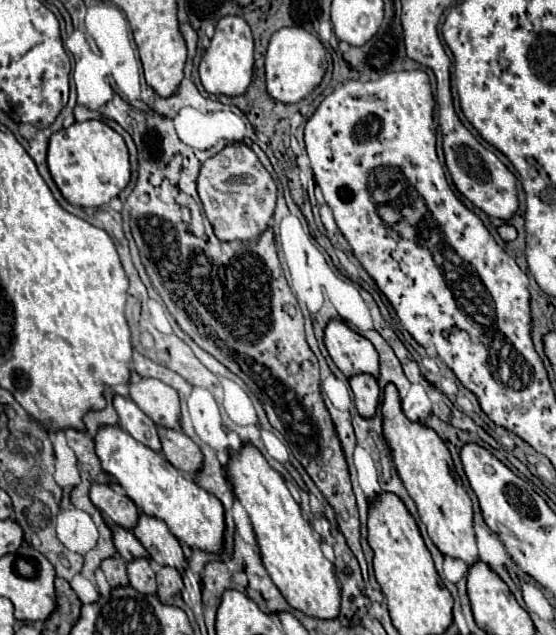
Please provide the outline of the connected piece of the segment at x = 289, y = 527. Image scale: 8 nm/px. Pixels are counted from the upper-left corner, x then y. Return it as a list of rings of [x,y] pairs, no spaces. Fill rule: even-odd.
[[[243,445],[243,451],[235,453],[229,459],[227,469],[233,475],[235,495],[241,501],[241,505],[245,507],[245,511],[249,513],[249,519],[253,523],[259,553],[261,553],[261,561],[263,561],[263,565],[267,569],[269,577],[273,579],[275,587],[281,591],[281,595],[289,603],[289,607],[297,609],[297,611],[301,611],[305,615],[313,615],[315,619],[333,619],[333,615],[339,615],[339,611],[341,611],[341,587],[339,587],[339,581],[335,577],[335,567],[333,567],[331,561],[327,561],[323,557],[321,543],[313,535],[311,523],[305,519],[301,507],[293,501],[283,477],[275,469],[271,469],[269,463],[265,461],[265,457],[251,445]]]

